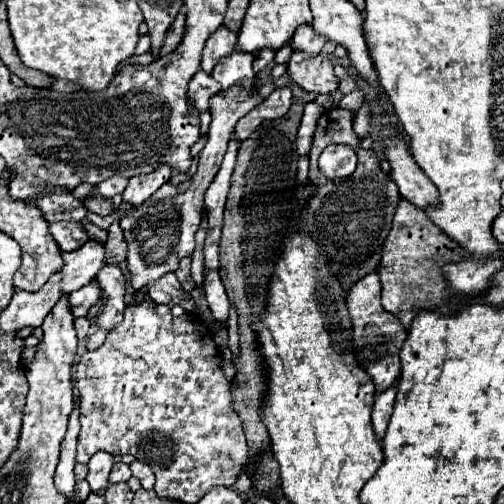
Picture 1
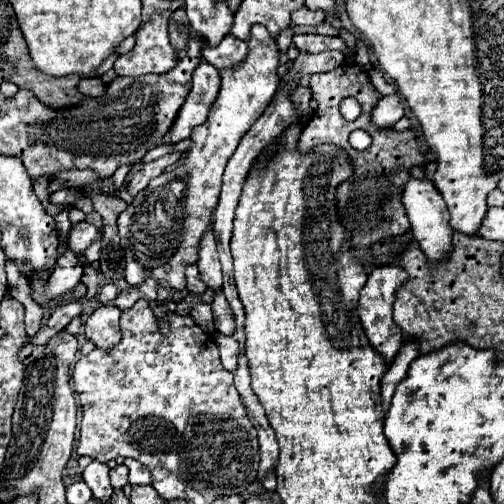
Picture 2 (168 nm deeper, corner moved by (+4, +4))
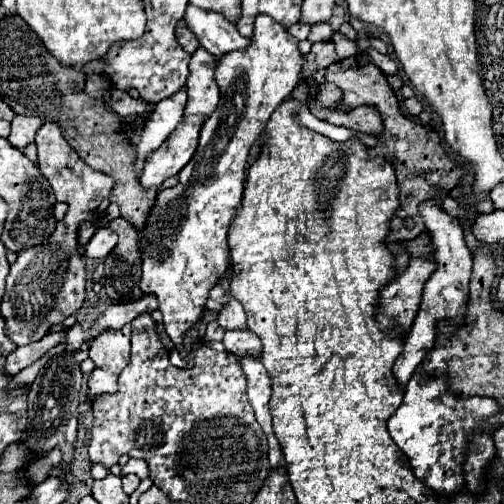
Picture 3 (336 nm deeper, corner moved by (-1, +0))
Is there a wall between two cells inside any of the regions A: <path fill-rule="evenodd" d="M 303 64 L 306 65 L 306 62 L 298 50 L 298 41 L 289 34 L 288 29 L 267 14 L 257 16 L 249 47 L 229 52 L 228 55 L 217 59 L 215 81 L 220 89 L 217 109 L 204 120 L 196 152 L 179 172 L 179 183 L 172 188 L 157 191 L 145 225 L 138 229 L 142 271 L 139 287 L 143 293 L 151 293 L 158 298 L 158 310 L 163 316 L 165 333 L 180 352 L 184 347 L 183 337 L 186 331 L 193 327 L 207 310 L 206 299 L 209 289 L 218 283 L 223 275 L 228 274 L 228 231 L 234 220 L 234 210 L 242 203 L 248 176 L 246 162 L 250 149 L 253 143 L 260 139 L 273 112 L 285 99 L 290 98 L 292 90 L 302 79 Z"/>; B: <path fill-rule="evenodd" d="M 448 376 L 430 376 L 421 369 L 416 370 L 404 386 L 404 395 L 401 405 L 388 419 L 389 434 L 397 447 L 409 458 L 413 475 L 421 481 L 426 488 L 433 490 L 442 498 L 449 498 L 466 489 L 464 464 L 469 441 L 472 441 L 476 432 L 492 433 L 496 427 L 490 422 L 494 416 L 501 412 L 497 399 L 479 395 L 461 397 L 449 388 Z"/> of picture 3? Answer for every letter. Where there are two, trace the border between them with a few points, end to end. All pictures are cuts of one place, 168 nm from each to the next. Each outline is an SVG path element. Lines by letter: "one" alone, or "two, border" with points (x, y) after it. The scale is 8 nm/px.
A: one
B: one

